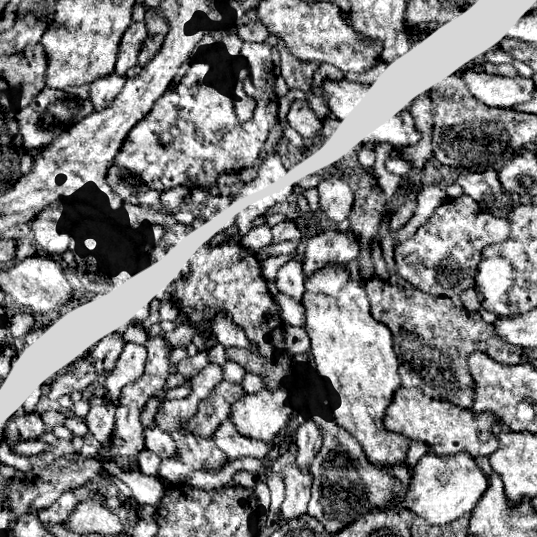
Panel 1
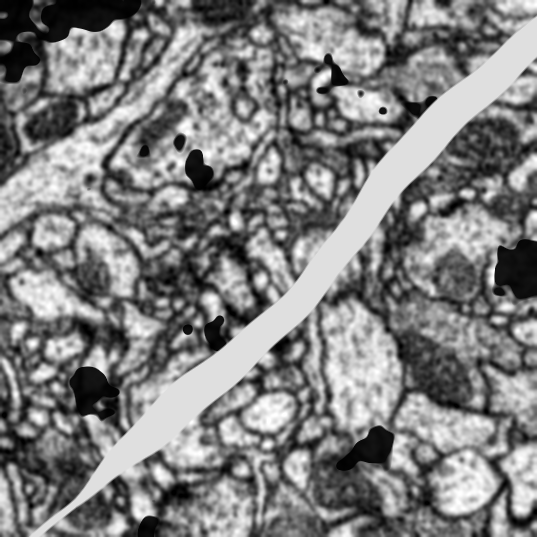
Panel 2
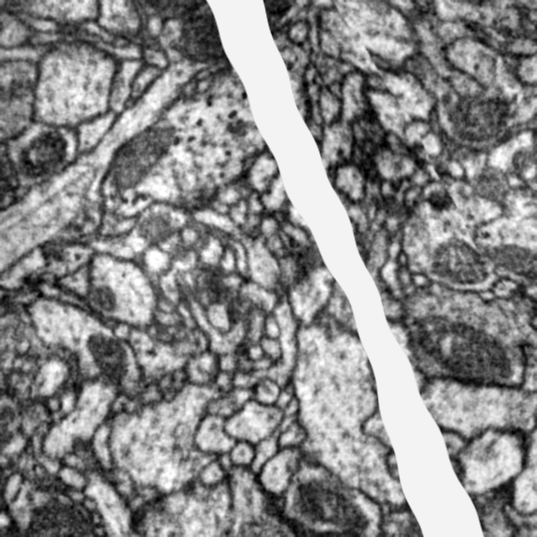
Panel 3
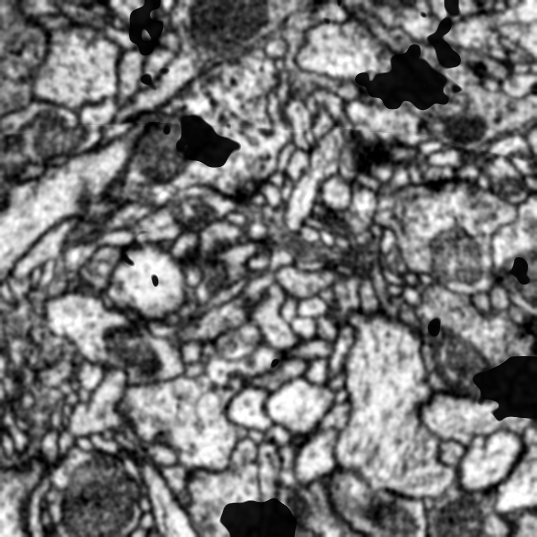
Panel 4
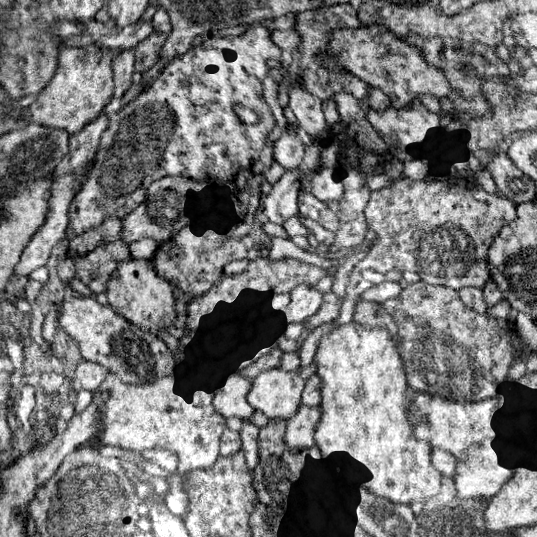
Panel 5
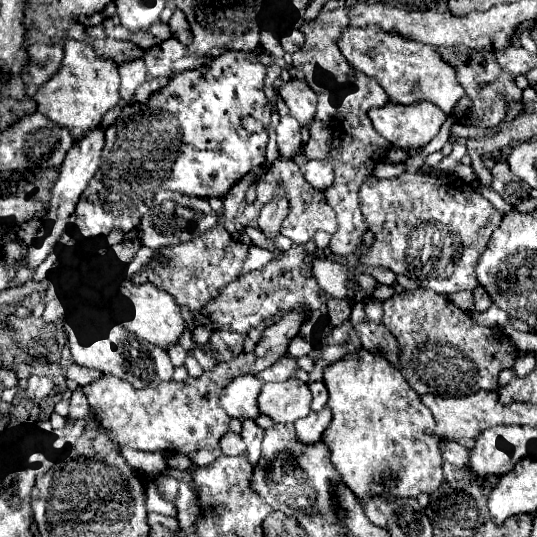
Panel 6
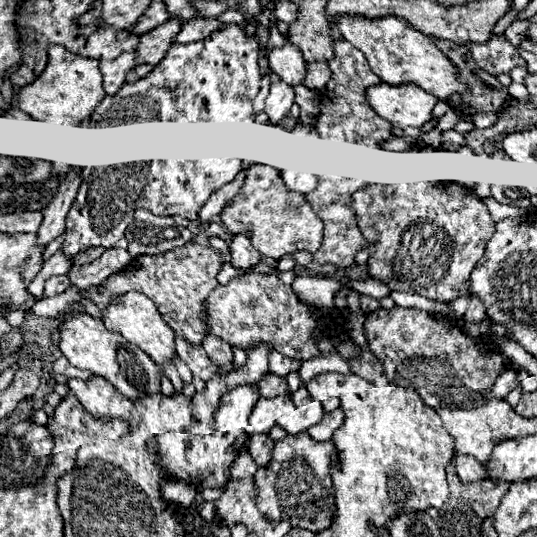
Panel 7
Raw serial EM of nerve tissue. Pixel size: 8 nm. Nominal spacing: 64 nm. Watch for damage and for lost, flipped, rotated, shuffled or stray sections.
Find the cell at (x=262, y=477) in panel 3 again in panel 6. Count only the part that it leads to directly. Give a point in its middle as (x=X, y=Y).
(x=310, y=430)

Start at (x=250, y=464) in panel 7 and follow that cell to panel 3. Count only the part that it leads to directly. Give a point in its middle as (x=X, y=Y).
(x=212, y=475)

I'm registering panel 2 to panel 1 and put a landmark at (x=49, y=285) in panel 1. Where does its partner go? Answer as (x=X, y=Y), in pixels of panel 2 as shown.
(x=47, y=286)

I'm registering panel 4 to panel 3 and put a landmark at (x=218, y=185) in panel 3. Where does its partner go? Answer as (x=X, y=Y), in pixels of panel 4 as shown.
(x=260, y=178)

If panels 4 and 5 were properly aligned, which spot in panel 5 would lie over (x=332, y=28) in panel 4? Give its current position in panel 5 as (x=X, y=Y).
(x=347, y=32)

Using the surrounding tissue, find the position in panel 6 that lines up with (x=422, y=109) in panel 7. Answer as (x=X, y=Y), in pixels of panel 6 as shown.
(x=433, y=125)

